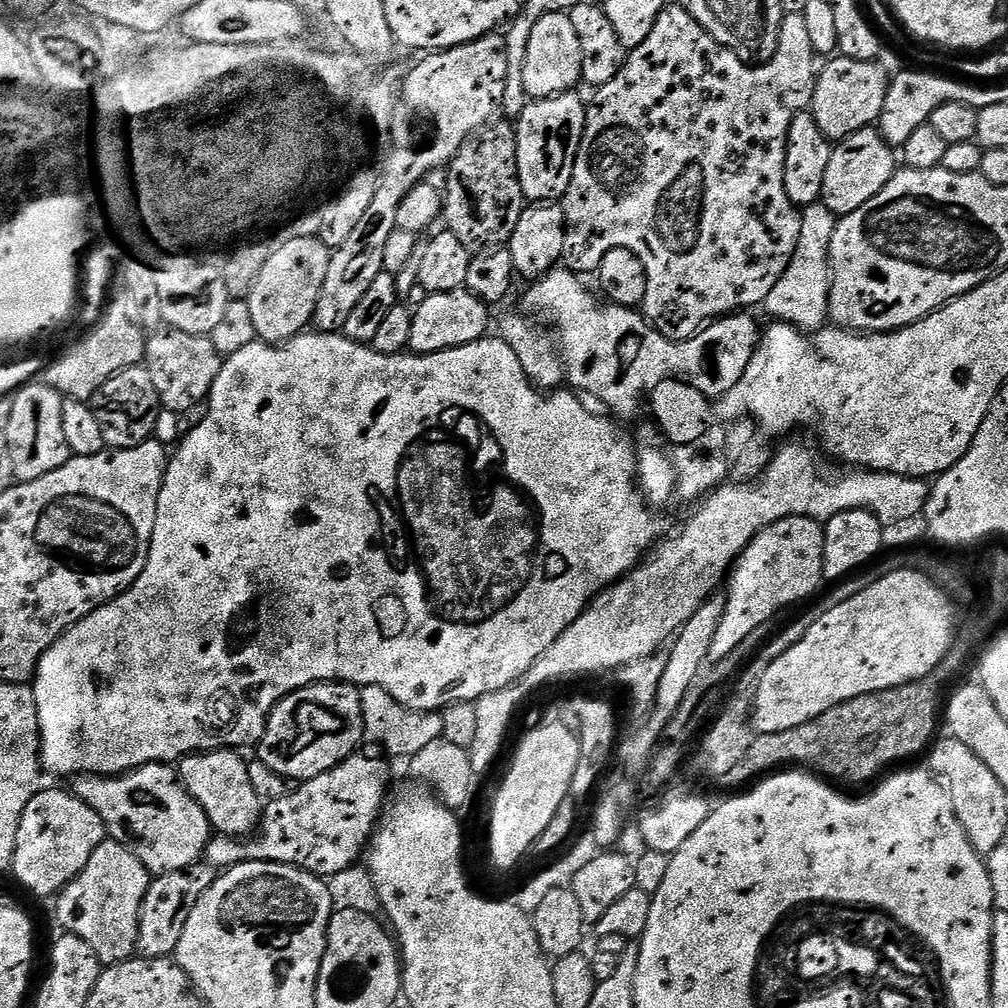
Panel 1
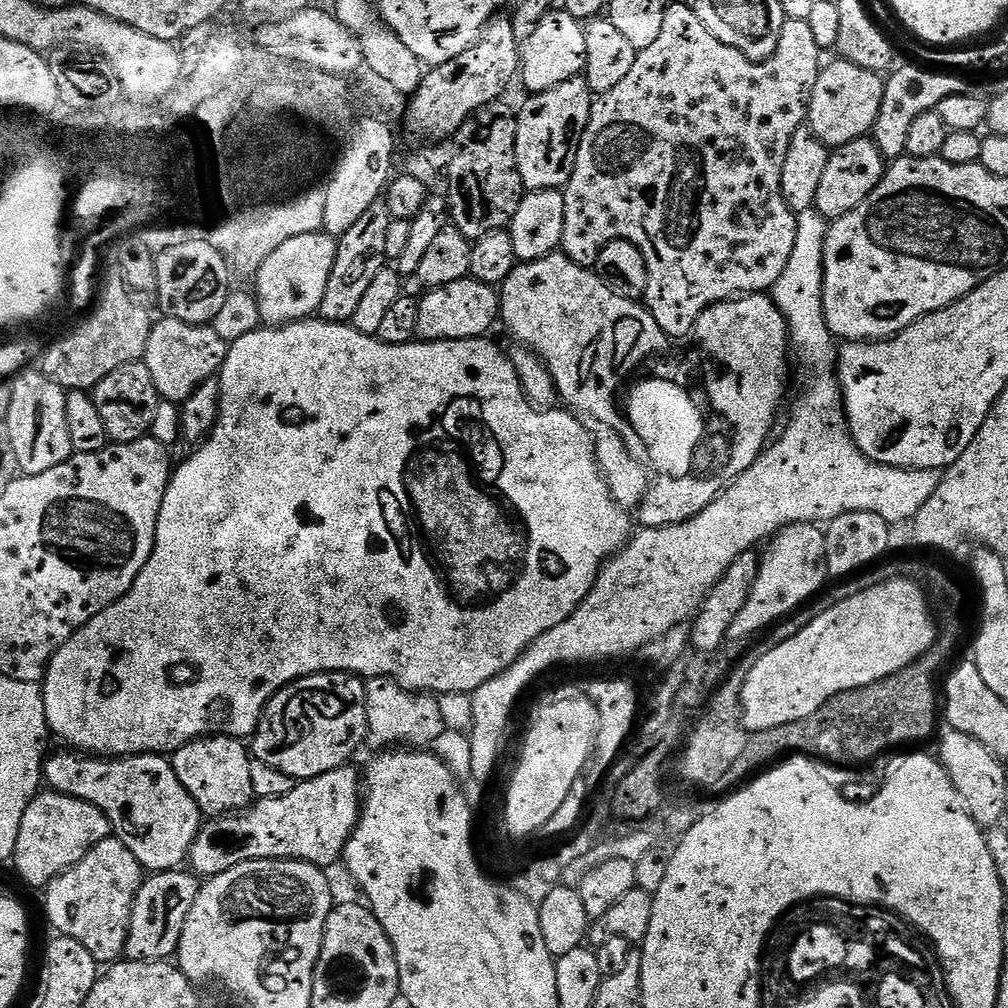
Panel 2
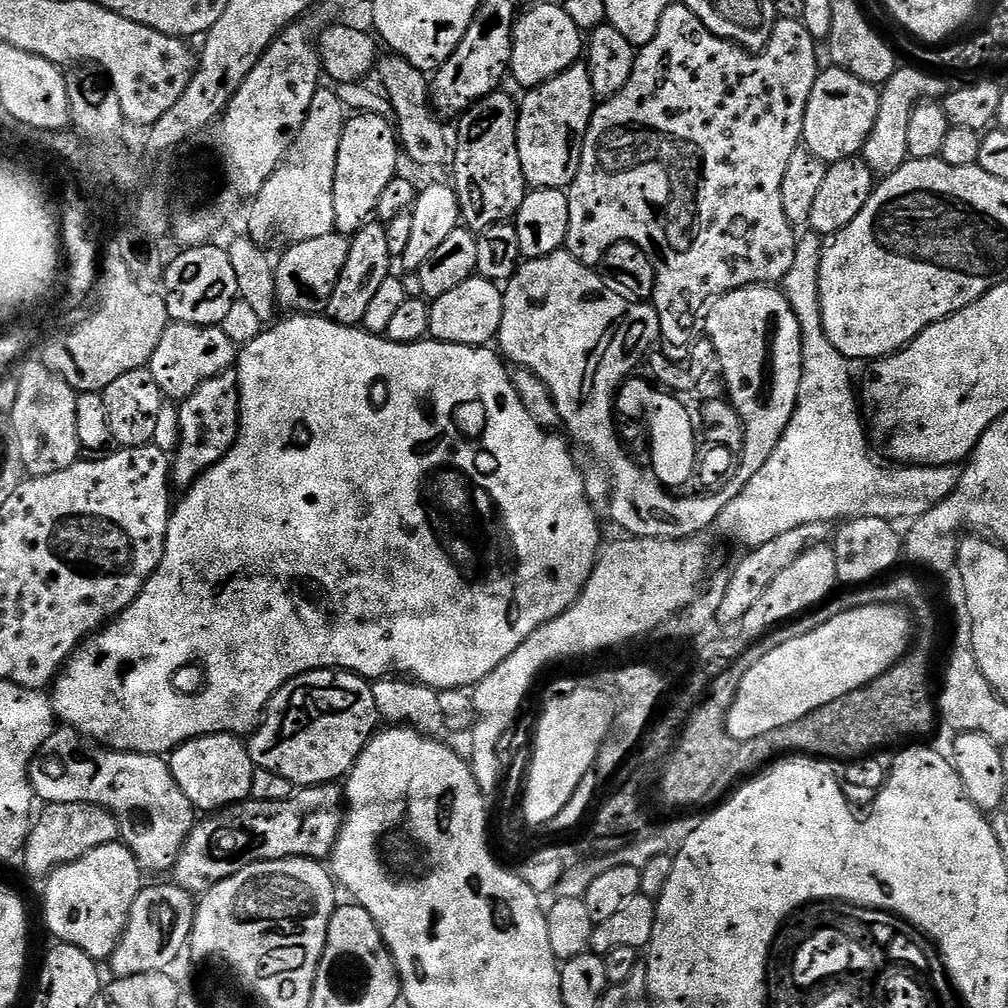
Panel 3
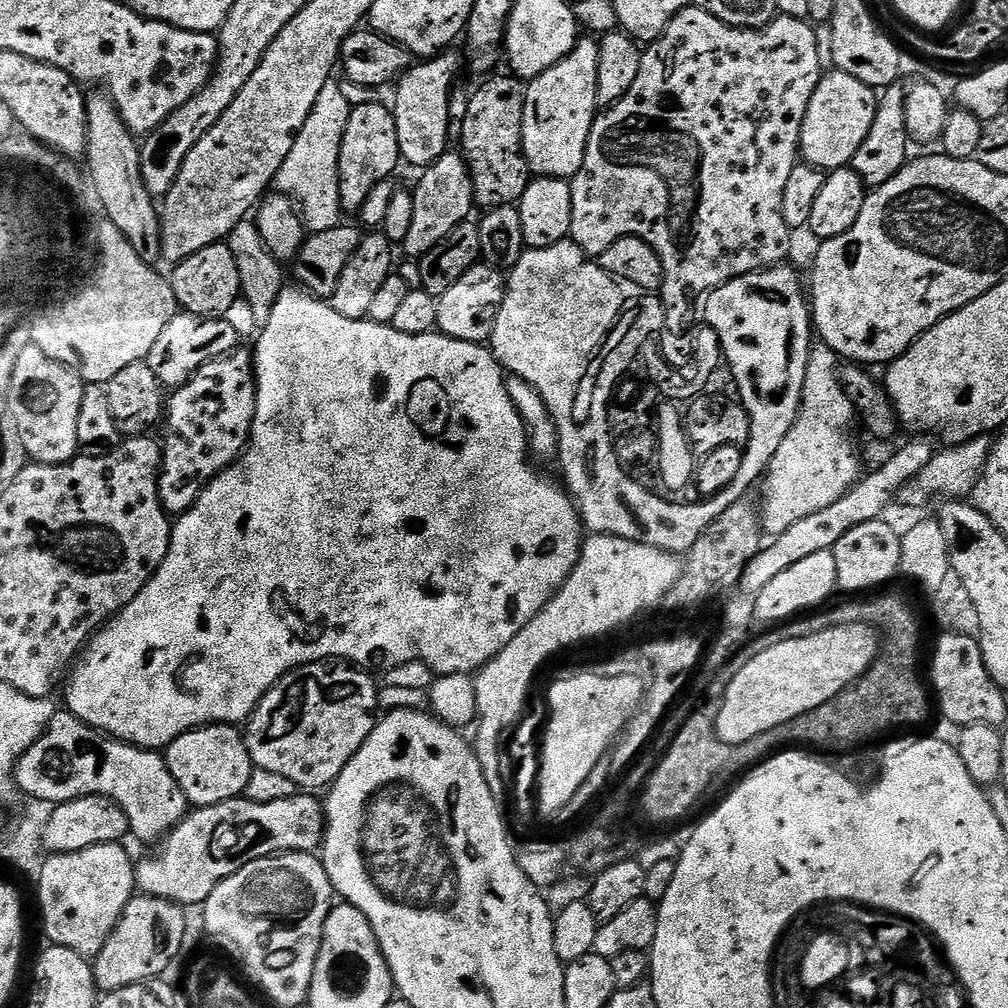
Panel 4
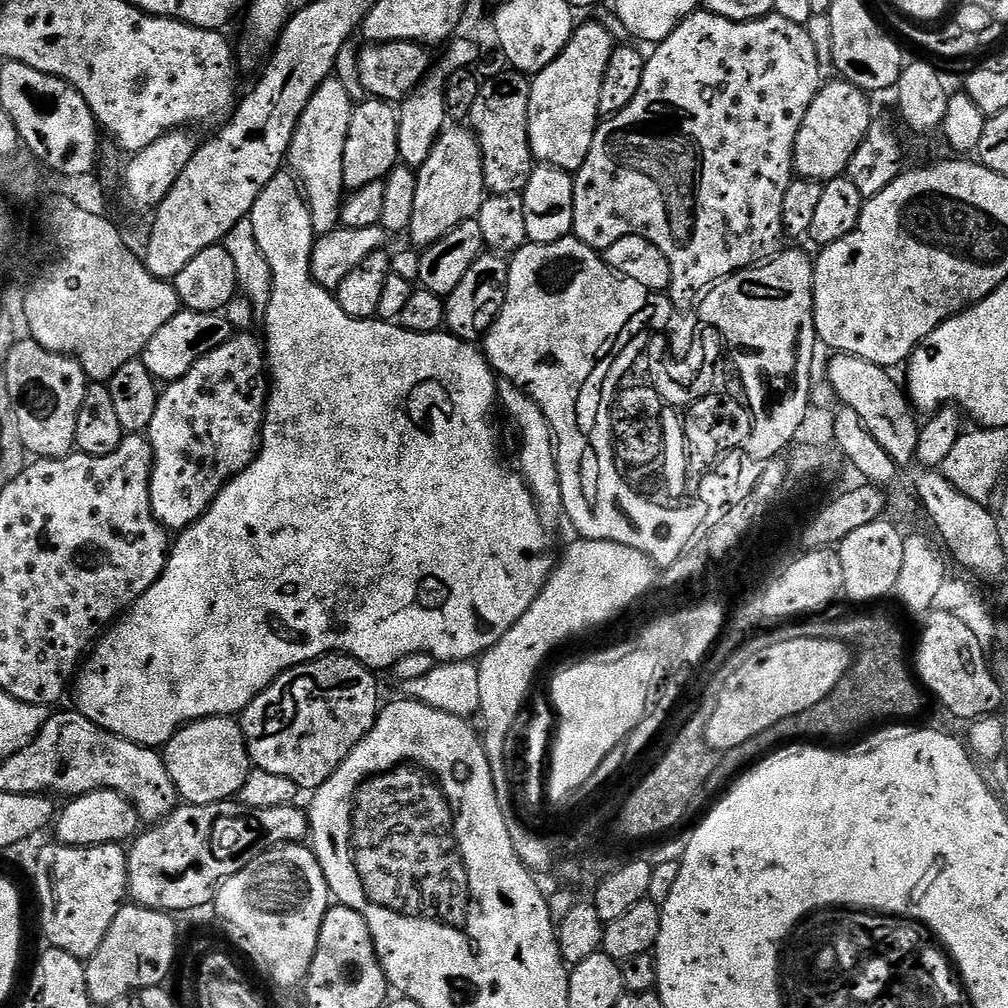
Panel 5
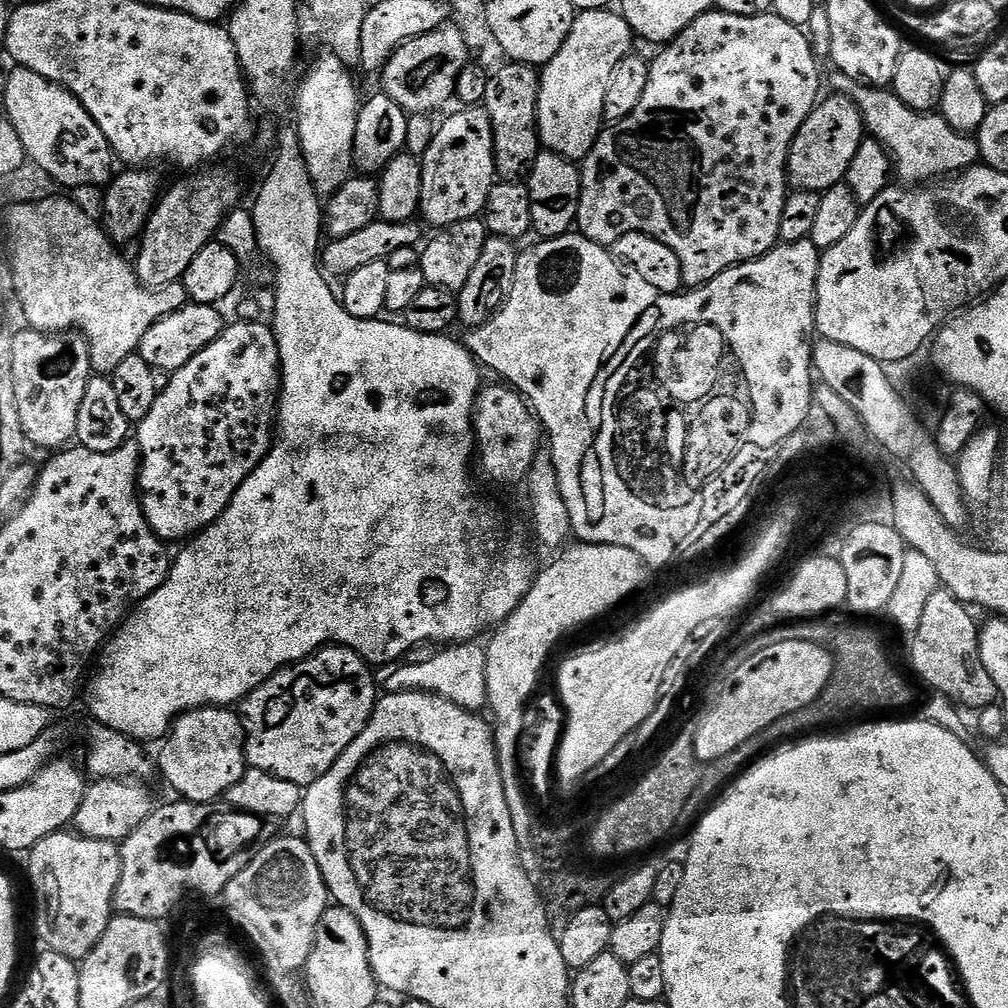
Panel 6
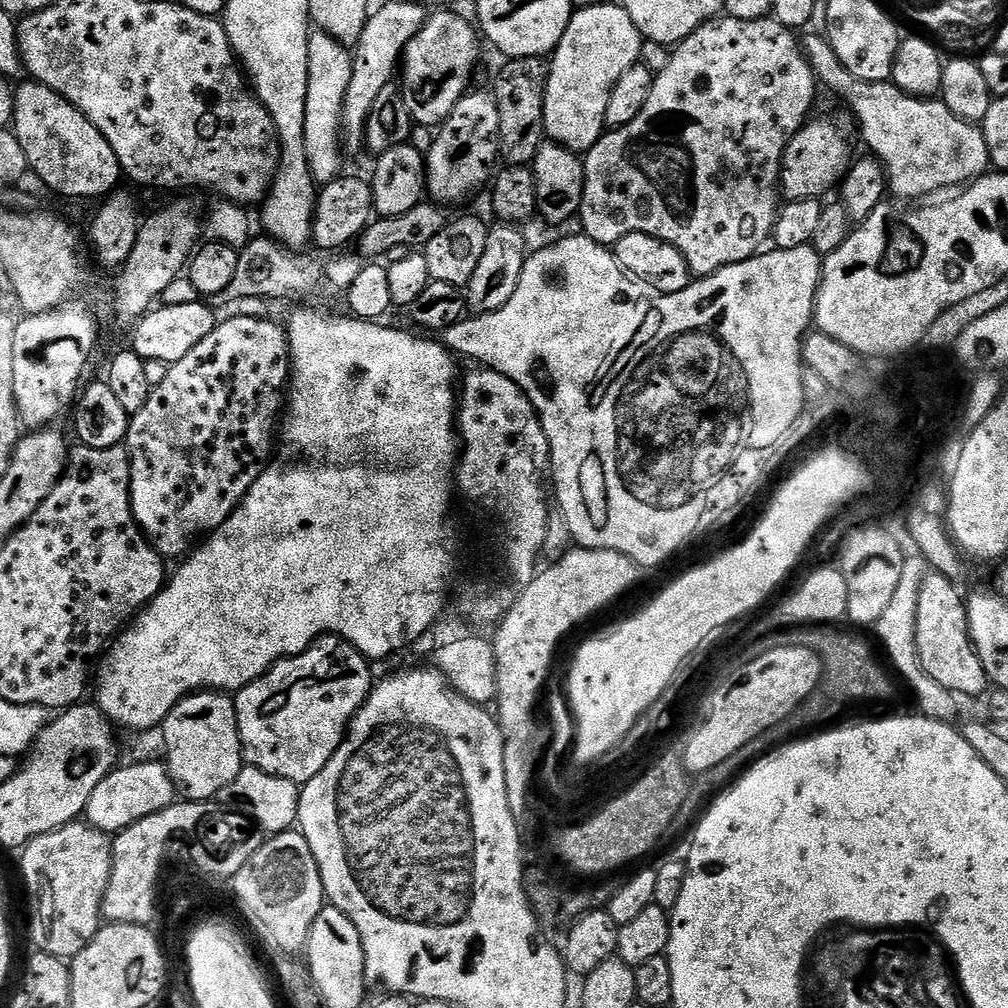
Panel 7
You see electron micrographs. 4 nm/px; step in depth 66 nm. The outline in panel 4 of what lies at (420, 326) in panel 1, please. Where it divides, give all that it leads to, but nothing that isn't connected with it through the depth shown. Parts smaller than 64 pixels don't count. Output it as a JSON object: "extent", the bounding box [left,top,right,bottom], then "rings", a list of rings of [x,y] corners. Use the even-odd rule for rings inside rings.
{"extent":[437,263,506,344],"rings":[[[486,263],[476,264],[446,294],[438,298],[437,329],[443,335],[470,342],[471,344],[484,344],[491,341],[492,331],[498,322],[498,314],[504,305],[506,291],[506,276],[499,268],[491,268]]]}

